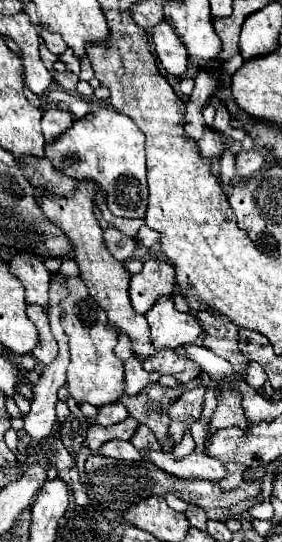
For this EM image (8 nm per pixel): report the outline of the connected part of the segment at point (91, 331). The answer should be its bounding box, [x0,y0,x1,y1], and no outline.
[62,277,124,407]

